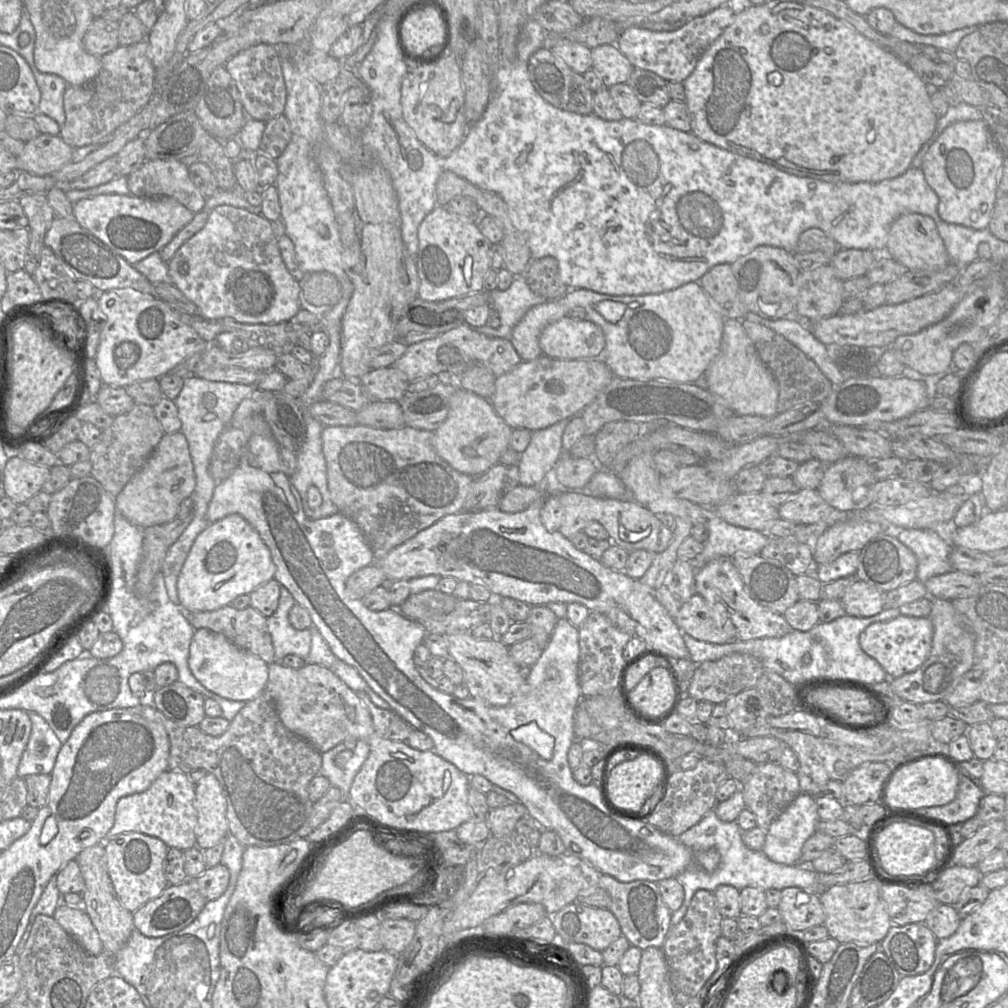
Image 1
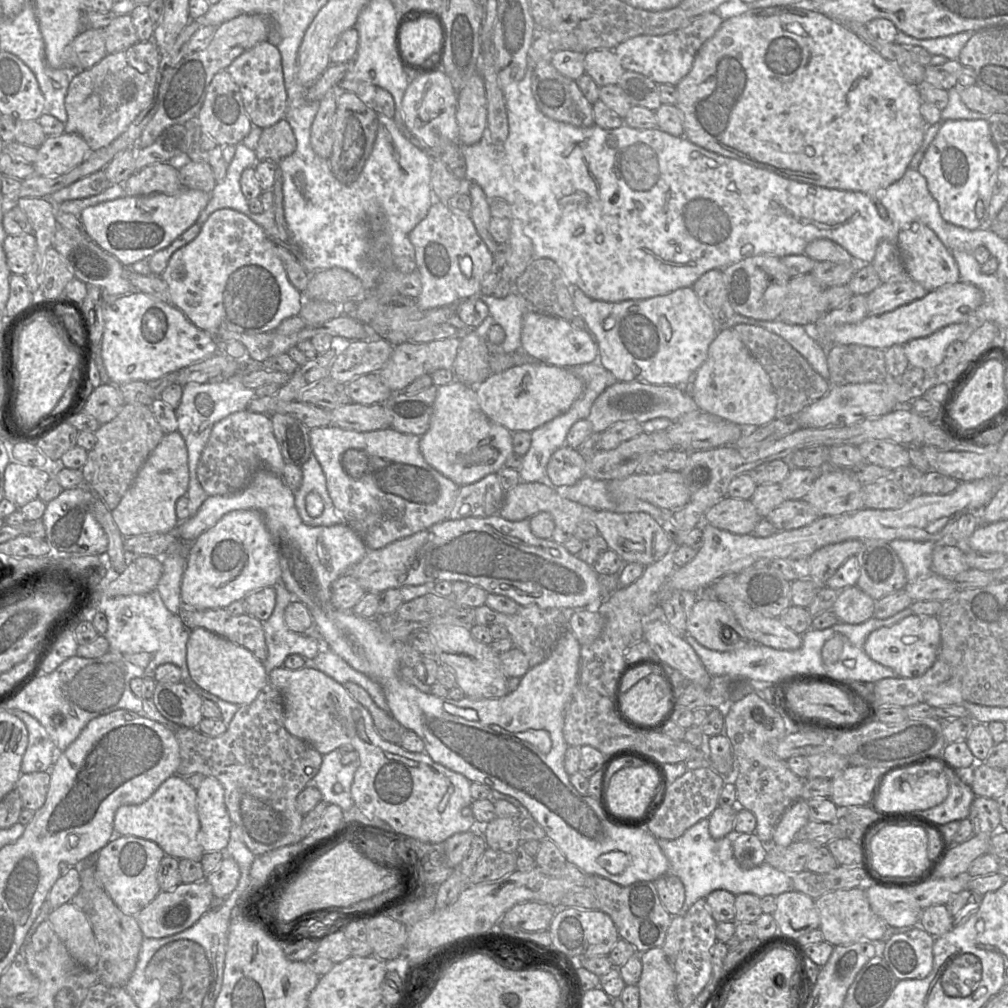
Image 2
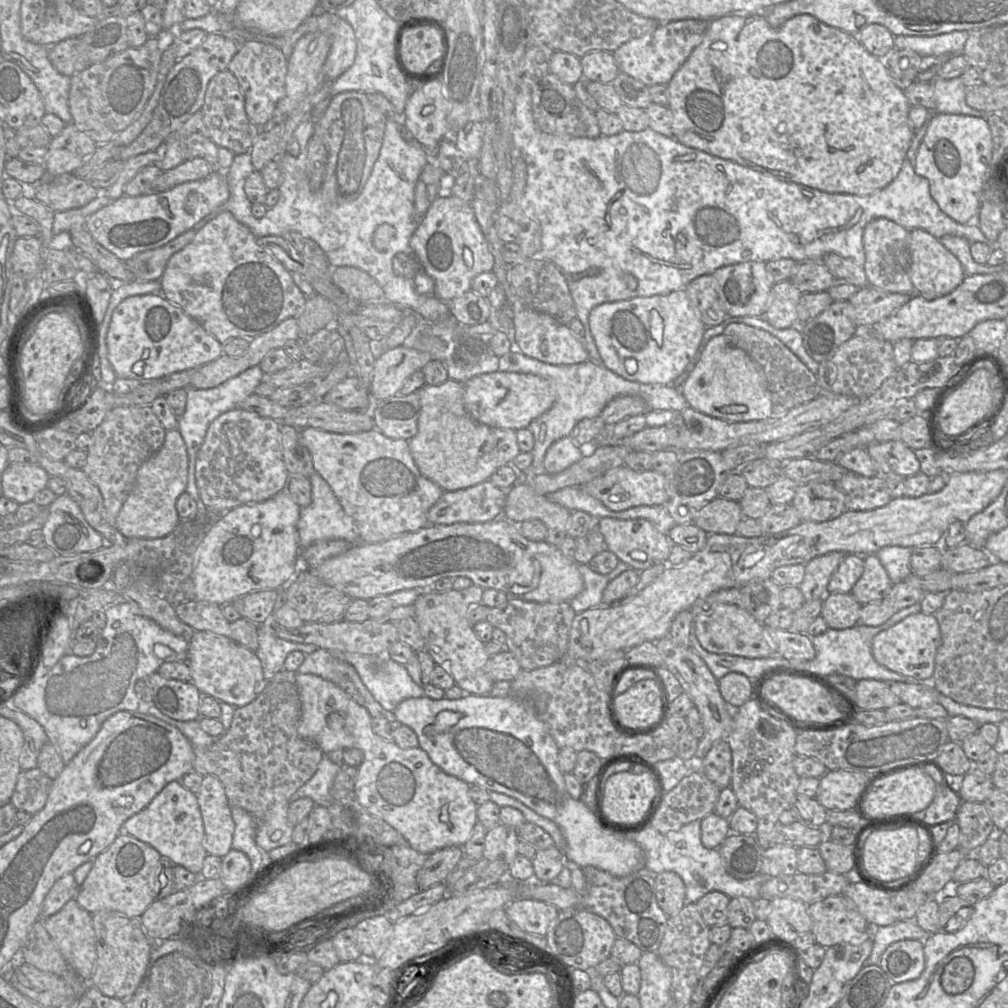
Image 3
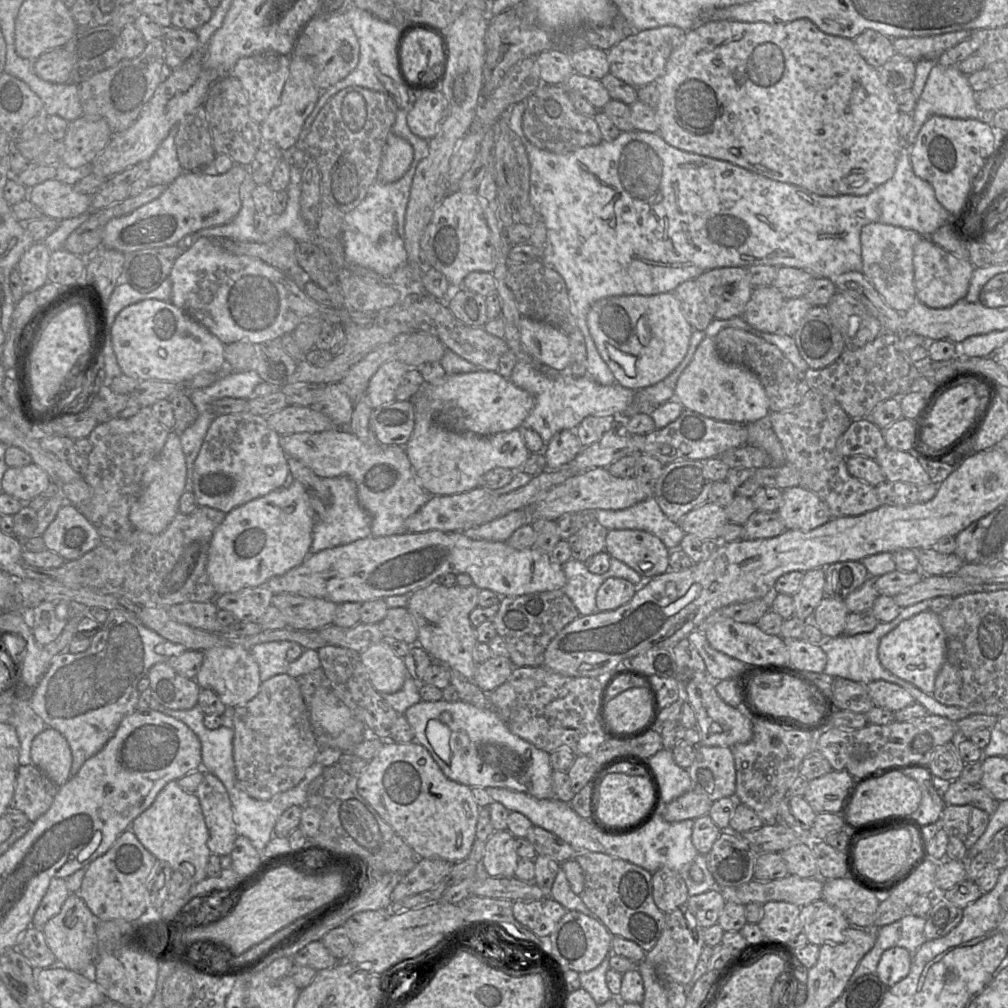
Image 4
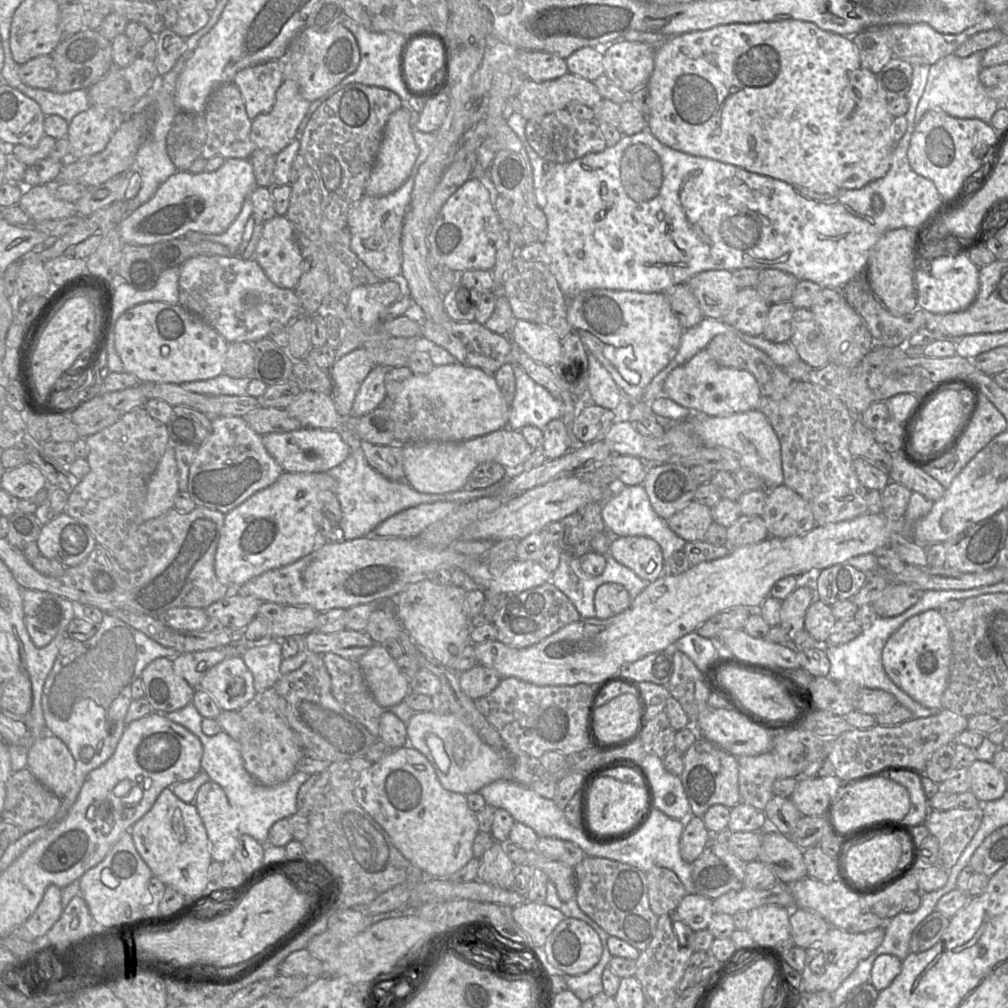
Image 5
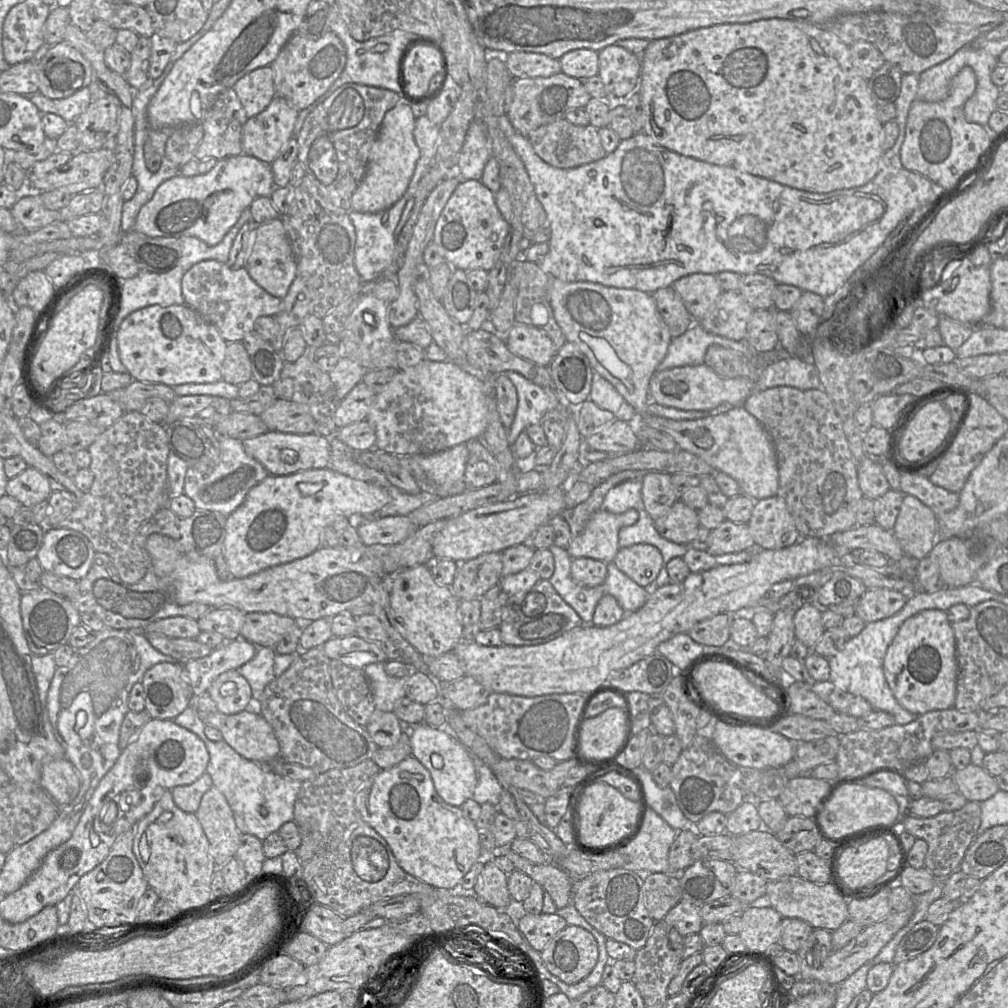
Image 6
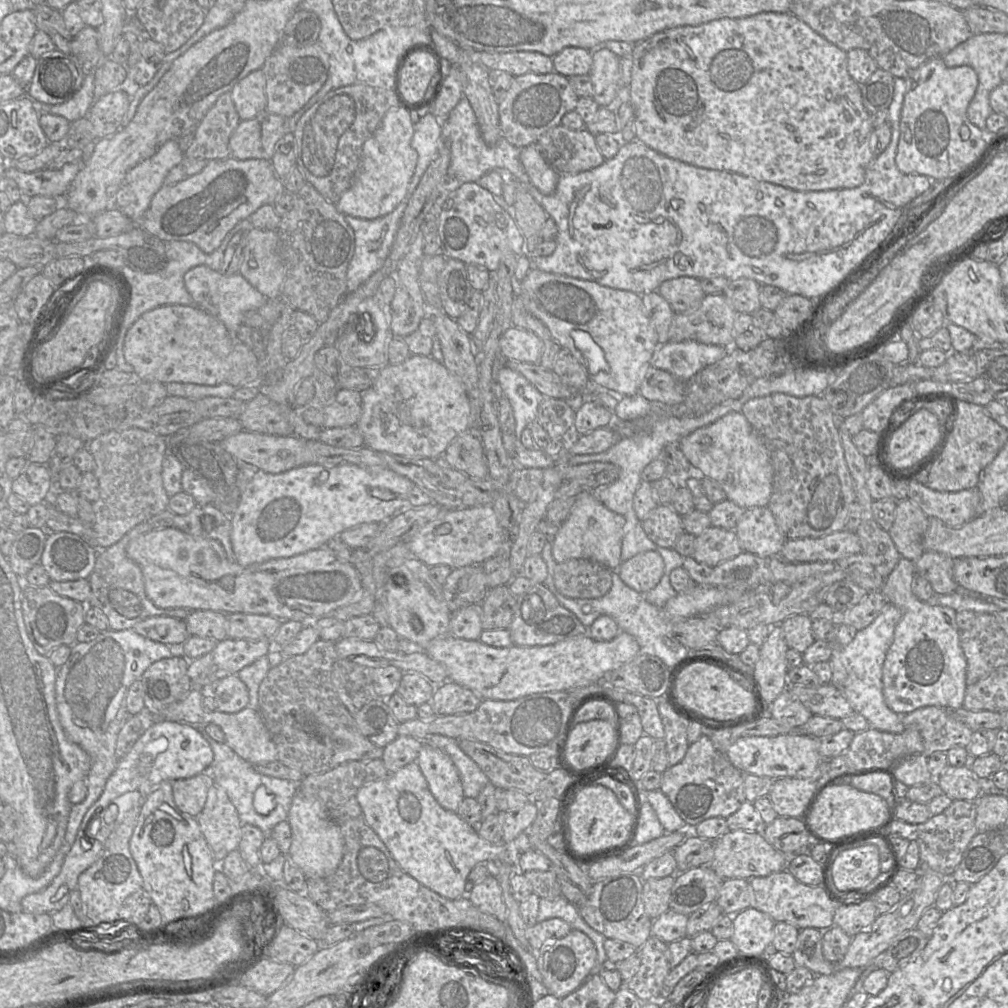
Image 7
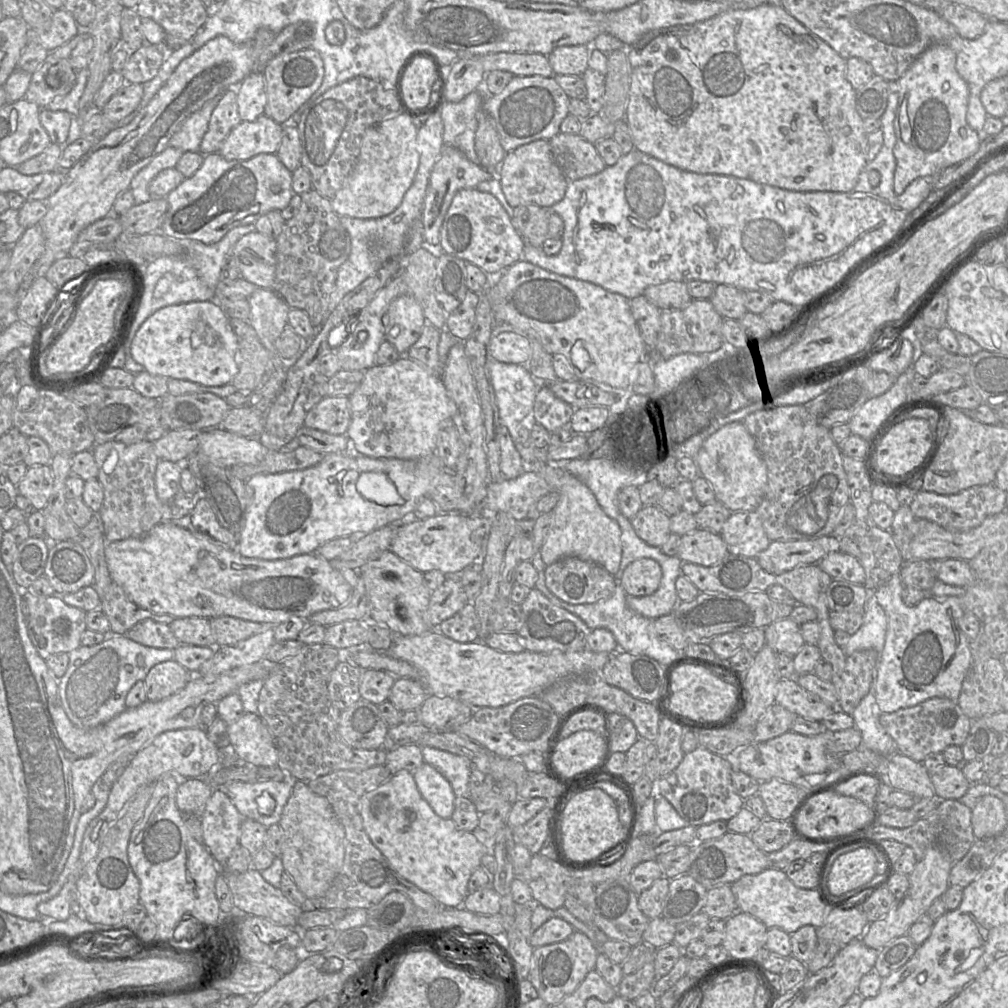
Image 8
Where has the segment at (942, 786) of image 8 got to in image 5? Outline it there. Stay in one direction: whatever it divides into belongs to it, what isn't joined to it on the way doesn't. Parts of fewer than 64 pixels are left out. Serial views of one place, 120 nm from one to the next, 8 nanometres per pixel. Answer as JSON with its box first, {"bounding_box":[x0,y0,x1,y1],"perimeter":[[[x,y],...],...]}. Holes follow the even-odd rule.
{"bounding_box":[969,760,1007,802],"perimeter":[[[976,760],[969,767],[970,791],[981,802],[994,801],[1007,791],[1006,776],[991,761]]]}

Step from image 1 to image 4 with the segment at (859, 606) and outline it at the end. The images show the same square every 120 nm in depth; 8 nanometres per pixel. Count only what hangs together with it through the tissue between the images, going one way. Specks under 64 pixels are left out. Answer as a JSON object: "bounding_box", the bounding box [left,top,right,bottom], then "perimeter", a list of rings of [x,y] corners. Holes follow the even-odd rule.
{"bounding_box":[811,596,848,638],"perimeter":[[[824,596],[815,608],[811,621],[824,638],[834,638],[843,634],[848,614],[844,600]]]}

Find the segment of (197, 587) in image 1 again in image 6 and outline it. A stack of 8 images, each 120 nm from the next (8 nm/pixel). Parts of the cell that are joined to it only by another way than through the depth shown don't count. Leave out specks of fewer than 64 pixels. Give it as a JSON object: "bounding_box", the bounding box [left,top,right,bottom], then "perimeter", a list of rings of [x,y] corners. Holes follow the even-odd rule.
{"bounding_box":[223,467,390,579],"perimeter":[[[328,467],[321,469],[302,470],[290,475],[269,474],[265,479],[263,479],[260,483],[258,483],[256,486],[252,487],[249,490],[244,502],[226,518],[226,535],[223,546],[223,555],[228,570],[230,571],[230,573],[234,578],[240,579],[258,573],[266,568],[291,562],[295,559],[306,557],[319,548],[321,531],[327,526],[332,526],[333,522],[337,518],[347,517],[349,519],[352,519],[354,523],[358,525],[357,524],[358,518],[373,516],[373,514],[375,514],[378,510],[380,510],[389,501],[390,496],[384,488],[361,480],[353,479],[349,476],[333,471]]]}

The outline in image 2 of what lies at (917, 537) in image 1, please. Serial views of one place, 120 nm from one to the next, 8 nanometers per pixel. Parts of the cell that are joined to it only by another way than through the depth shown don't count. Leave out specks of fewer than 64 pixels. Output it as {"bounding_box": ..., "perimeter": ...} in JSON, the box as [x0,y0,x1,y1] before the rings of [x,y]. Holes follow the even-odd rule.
{"bounding_box":[889,539,934,583],"perimeter":[[[895,539],[889,542],[898,555],[906,572],[908,583],[917,582],[929,577],[932,573],[934,541],[914,541]]]}

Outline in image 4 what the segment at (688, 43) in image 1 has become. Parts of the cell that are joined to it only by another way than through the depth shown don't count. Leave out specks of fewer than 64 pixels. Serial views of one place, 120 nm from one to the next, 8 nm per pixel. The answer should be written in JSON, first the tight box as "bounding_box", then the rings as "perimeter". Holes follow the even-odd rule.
{"bounding_box":[607,26,686,88],"perimeter":[[[676,26],[635,32],[607,51],[610,74],[635,88],[653,84],[664,74],[667,60],[685,38],[686,31]]]}

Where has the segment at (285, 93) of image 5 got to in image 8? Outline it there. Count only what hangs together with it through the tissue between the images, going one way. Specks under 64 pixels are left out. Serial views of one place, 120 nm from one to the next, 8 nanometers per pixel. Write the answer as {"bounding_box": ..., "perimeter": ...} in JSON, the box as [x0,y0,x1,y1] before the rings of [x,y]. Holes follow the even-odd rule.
{"bounding_box":[218,116,282,161],"perimeter":[[[265,116],[254,121],[242,121],[236,125],[224,140],[218,153],[227,161],[244,161],[259,154],[276,154],[282,138],[282,125]]]}

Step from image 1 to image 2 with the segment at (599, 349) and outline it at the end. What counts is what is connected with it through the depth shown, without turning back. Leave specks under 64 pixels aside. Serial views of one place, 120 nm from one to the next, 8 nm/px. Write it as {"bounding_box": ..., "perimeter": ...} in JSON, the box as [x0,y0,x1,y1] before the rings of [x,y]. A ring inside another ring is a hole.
{"bounding_box":[521,309,598,368],"perimeter":[[[534,309],[523,315],[521,351],[534,361],[562,368],[588,364],[598,359],[598,345],[587,328],[576,329],[570,321]]]}

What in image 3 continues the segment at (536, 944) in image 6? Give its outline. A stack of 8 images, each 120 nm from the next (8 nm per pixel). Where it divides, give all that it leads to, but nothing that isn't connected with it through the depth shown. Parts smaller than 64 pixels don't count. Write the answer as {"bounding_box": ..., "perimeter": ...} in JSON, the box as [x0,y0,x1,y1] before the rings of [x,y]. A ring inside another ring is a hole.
{"bounding_box":[504,899,559,936],"perimeter":[[[517,899],[504,909],[520,930],[537,936],[546,935],[559,913],[553,905],[535,899]]]}

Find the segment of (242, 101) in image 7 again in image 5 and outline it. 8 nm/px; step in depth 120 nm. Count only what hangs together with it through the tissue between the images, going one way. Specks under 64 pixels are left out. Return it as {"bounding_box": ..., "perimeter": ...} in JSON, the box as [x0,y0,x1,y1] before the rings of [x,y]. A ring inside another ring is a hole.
{"bounding_box":[233,60,284,120],"perimeter":[[[270,60],[239,70],[233,83],[239,89],[250,120],[271,110],[284,78],[279,61]]]}

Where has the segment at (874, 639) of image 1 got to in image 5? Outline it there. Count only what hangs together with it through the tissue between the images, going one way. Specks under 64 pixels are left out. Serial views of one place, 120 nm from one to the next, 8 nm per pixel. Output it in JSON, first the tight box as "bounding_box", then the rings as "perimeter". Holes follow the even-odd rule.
{"bounding_box":[882,609,951,709],"perimeter":[[[938,609],[907,619],[885,643],[882,664],[889,678],[913,700],[927,708],[943,709],[941,700],[951,669],[951,635]]]}

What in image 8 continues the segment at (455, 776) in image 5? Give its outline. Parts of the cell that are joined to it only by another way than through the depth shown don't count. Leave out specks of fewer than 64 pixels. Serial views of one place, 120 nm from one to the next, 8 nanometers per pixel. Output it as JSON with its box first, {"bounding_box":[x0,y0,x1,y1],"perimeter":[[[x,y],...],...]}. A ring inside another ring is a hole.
{"bounding_box":[414,763,456,819],"perimeter":[[[423,763],[414,773],[422,797],[444,819],[452,817],[456,796],[449,781],[432,765]]]}

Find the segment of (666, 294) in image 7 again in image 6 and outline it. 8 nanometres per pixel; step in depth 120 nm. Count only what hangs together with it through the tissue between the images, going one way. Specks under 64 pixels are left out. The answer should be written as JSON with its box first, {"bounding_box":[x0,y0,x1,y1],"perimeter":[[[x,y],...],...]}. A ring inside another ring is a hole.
{"bounding_box":[671,273,723,321],"perimeter":[[[705,273],[683,276],[671,287],[695,321],[701,320],[706,315],[723,292],[716,276]]]}

